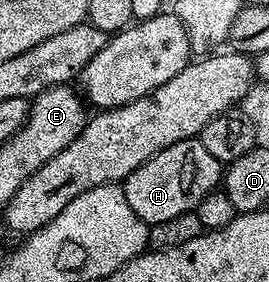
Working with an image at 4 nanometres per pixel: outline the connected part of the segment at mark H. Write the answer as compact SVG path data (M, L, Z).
M188 138L151 156L151 160L147 160L125 177L123 185L127 204L135 208L135 216L154 226L163 220L171 220L174 216L196 211L199 200L218 189L222 178L223 164L215 160L215 156L211 156L211 152L207 152L207 148L203 148L197 138Z

